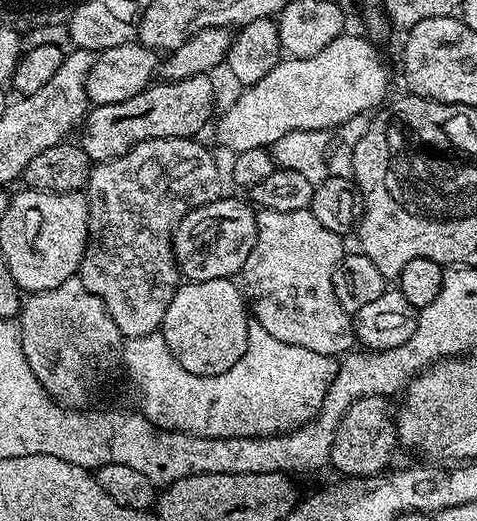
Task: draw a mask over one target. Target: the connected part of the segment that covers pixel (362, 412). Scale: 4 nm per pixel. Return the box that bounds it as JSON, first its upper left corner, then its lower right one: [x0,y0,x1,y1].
[330,394,397,478]

